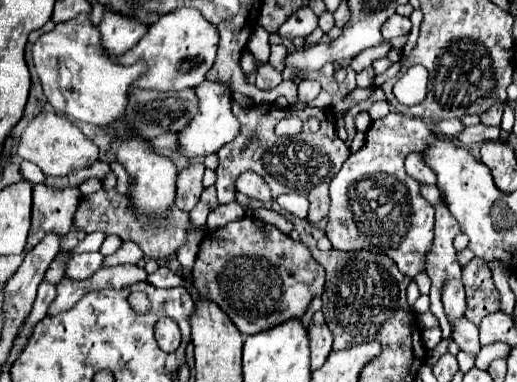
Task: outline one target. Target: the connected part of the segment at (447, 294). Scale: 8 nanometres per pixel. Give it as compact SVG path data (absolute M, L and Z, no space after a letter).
M448 280L442 290L442 302L448 316L448 322L452 324L458 318L464 318L466 312L466 298L464 298L464 286L460 280Z

